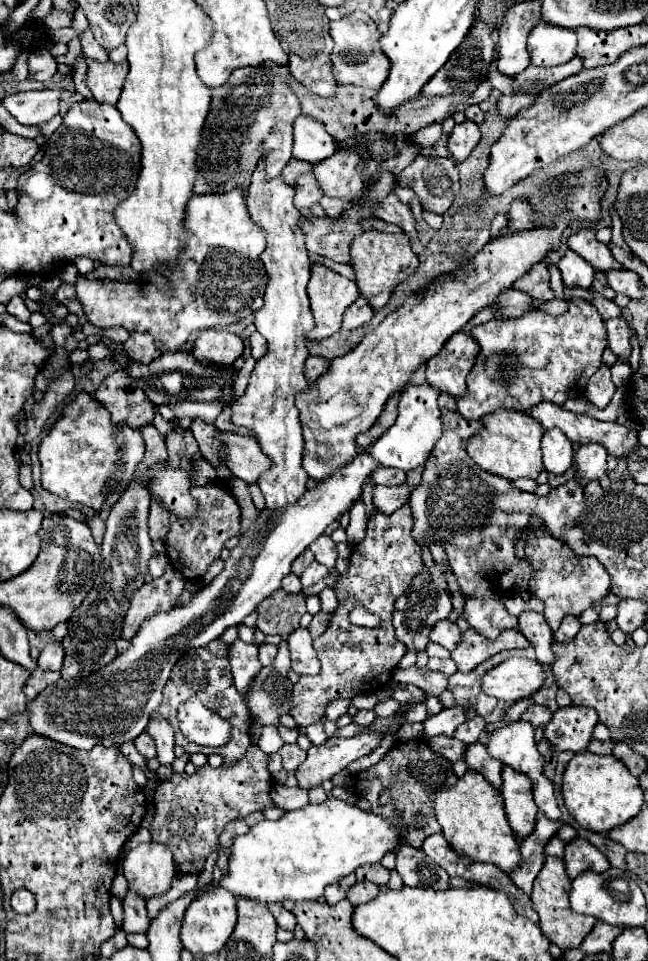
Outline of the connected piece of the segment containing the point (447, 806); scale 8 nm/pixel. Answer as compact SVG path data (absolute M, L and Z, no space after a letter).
M468 769L454 787L436 795L436 819L450 847L456 849L460 857L480 863L494 863L504 873L520 867L520 843L506 821L506 813L496 789L480 773Z

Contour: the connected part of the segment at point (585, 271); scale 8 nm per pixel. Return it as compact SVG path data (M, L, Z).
M568 249L560 259L558 267L562 271L562 281L568 289L574 289L574 287L590 289L594 279L594 267L588 261L584 261L580 255Z

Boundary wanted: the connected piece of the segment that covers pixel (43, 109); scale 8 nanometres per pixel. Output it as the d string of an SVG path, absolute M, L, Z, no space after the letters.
M74 66L57 83L57 87L42 89L42 91L24 91L14 93L2 99L2 105L10 111L10 115L22 123L22 125L42 125L50 121L54 115L58 115L58 101L61 93L67 90L72 83Z

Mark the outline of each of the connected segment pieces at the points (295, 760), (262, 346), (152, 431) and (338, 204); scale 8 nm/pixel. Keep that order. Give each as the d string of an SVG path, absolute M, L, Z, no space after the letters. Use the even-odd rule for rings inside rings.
M284 745L278 753L282 755L282 763L286 771L296 771L298 765L306 759L306 751L302 751L298 745Z
M252 333L252 337L250 337L250 349L252 349L252 357L260 359L266 353L266 339L260 333Z
M150 423L150 425L140 427L140 433L142 433L144 443L146 443L146 453L144 453L144 461L142 463L146 467L150 467L156 461L166 461L166 457L168 457L166 445L164 445L164 437L158 433L158 429Z
M324 197L324 199L320 201L320 205L324 207L324 211L326 211L328 217L338 217L338 215L342 213L342 201L340 201L340 199Z

